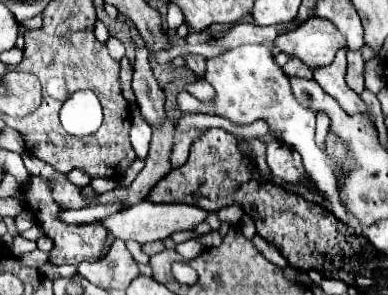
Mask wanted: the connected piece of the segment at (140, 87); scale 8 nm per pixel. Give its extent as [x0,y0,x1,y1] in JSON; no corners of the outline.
[133,47,165,127]

